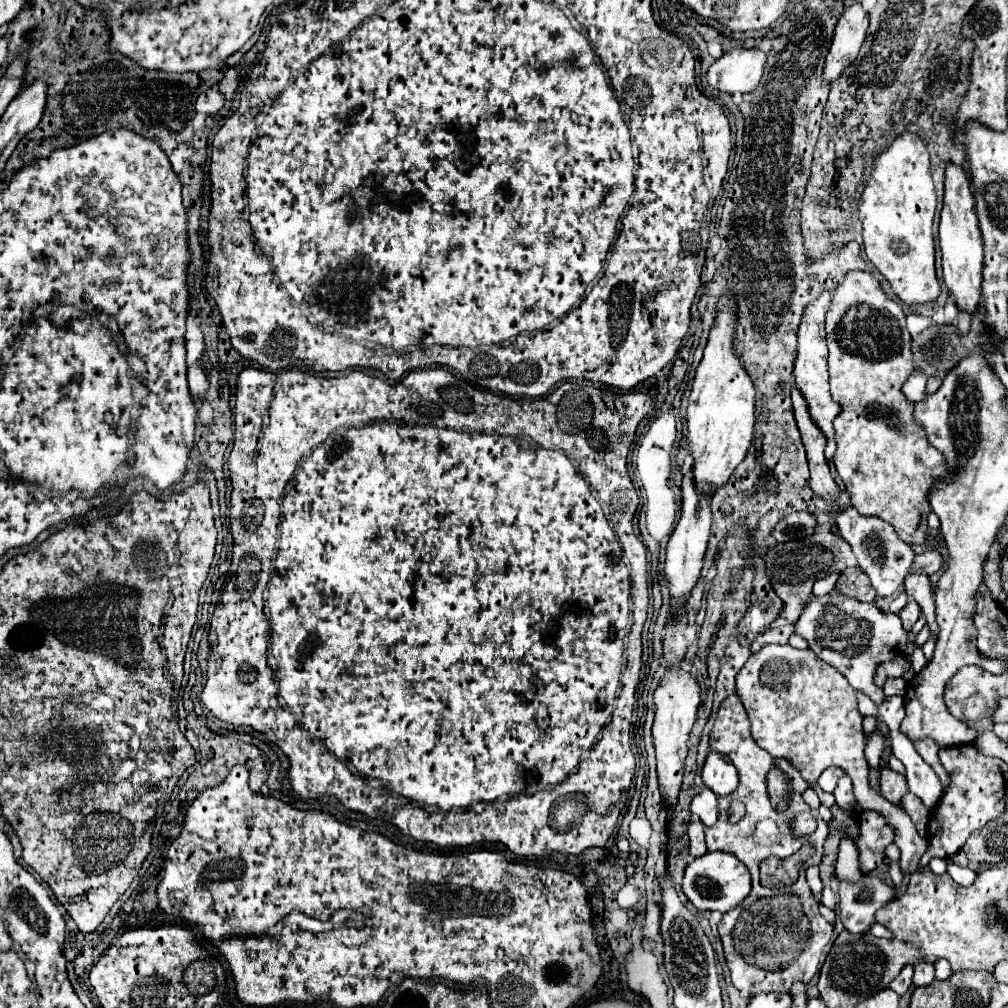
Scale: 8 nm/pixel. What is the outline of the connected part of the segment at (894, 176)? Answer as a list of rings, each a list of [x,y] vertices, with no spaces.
[[[903,132],[875,158],[857,212],[863,224],[865,254],[891,284],[897,298],[911,306],[935,302],[941,296],[931,232],[935,186],[929,172],[929,152],[917,134]]]

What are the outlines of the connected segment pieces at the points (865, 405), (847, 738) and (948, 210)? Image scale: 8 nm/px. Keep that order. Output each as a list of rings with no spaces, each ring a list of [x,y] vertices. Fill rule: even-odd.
[[[853,270],[845,274],[833,294],[825,318],[825,332],[829,348],[831,396],[841,406],[841,412],[833,420],[837,442],[833,464],[851,498],[851,506],[863,516],[877,516],[889,522],[903,542],[923,544],[927,538],[927,514],[931,512],[925,498],[927,490],[935,480],[939,480],[939,476],[949,476],[949,468],[943,454],[931,444],[925,444],[921,428],[913,424],[915,404],[909,404],[901,394],[901,386],[913,372],[911,336],[905,328],[905,314],[897,302],[883,294],[871,272]]]
[[[767,644],[759,652],[751,654],[751,658],[739,670],[737,696],[741,698],[741,702],[749,714],[751,732],[753,732],[755,742],[763,750],[767,750],[773,758],[785,758],[793,768],[799,770],[799,774],[803,776],[803,780],[809,786],[813,786],[819,780],[821,772],[831,766],[845,770],[845,774],[853,780],[853,790],[855,790],[855,798],[857,798],[859,806],[863,810],[879,812],[881,816],[885,816],[887,824],[893,828],[895,844],[901,848],[901,872],[913,874],[917,870],[919,858],[927,848],[927,840],[917,834],[915,824],[911,822],[911,818],[905,814],[903,808],[893,806],[891,802],[887,802],[881,794],[877,794],[869,786],[869,780],[867,780],[869,764],[865,760],[867,738],[863,734],[863,724],[861,724],[863,716],[857,710],[855,690],[849,688],[849,682],[841,676],[841,672],[837,672],[833,666],[829,666],[823,660],[819,660],[817,656],[813,656],[813,652],[809,652],[809,650],[797,650],[797,648],[791,648],[789,644],[785,644],[785,646]]]
[[[953,162],[945,168],[945,204],[941,210],[939,224],[939,246],[943,254],[943,278],[955,298],[959,310],[971,312],[981,304],[981,268],[983,268],[983,240],[975,214],[975,200],[971,192],[971,182],[963,166]]]

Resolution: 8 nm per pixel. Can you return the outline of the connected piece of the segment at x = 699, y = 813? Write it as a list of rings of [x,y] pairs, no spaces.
[[[703,788],[699,794],[693,796],[689,810],[705,826],[713,826],[717,822],[717,796],[713,792],[709,792],[709,788]]]

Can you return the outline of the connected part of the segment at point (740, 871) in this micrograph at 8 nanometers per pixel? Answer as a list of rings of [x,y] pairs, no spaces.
[[[707,852],[701,858],[695,858],[685,868],[685,878],[681,884],[683,894],[697,910],[717,910],[727,912],[741,904],[751,892],[751,876],[745,864],[741,864],[733,854],[725,852]]]

